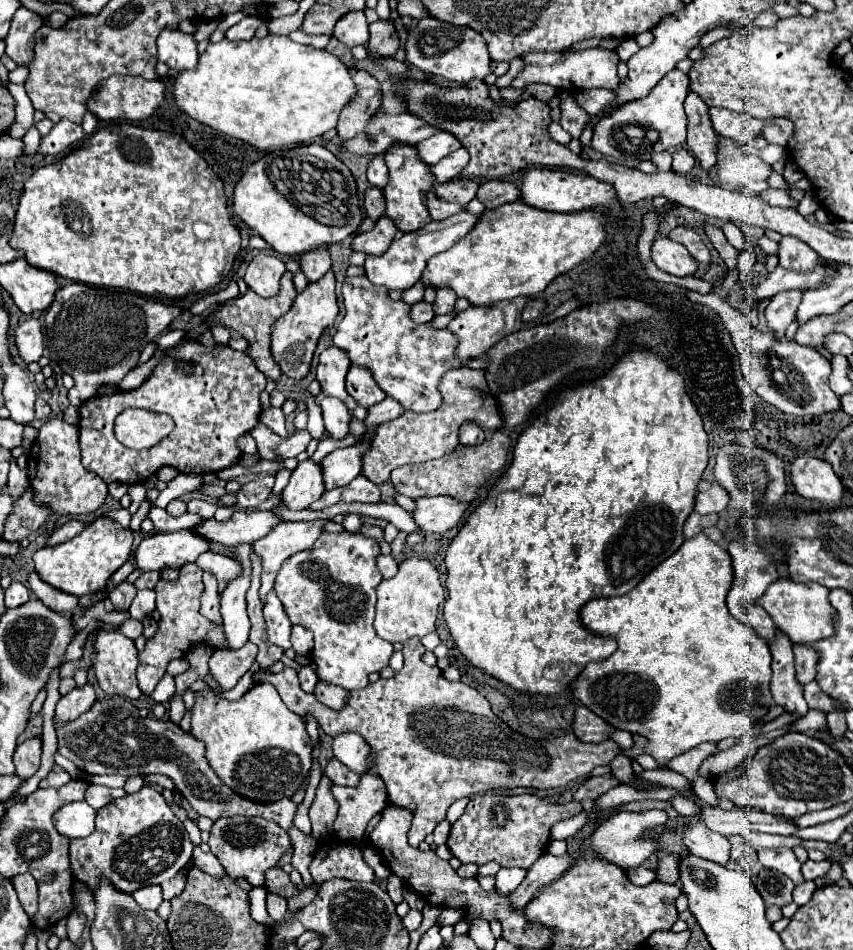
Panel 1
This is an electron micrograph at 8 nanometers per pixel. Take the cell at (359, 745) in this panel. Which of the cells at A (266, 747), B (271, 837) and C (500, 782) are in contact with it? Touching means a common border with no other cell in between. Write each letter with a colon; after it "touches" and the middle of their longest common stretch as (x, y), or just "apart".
A: apart
B: apart
C: touches (360, 734)

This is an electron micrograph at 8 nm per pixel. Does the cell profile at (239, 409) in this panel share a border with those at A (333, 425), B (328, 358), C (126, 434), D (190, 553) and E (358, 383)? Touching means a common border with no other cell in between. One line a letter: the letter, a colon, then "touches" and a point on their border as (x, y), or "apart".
A: apart
B: apart
C: touches (147, 409)
D: apart
E: apart

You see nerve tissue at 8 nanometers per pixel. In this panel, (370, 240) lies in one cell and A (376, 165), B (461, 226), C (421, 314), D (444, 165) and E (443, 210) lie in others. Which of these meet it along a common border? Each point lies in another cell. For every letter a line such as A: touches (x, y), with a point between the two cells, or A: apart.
A: apart
B: touches (382, 253)
C: apart
D: apart
E: apart

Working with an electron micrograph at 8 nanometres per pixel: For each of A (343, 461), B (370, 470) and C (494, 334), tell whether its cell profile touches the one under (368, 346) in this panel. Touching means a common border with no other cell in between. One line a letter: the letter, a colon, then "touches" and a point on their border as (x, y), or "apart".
A: apart
B: touches (439, 393)
C: touches (455, 346)

